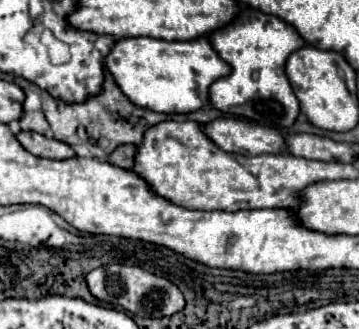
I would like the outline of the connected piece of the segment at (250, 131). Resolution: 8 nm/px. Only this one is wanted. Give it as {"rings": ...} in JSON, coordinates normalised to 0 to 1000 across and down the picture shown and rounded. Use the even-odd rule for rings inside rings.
{"rings":[[[602,359],[563,377],[568,407],[624,462],[657,468],[780,468],[797,462],[774,395],[680,371],[669,359]]]}

